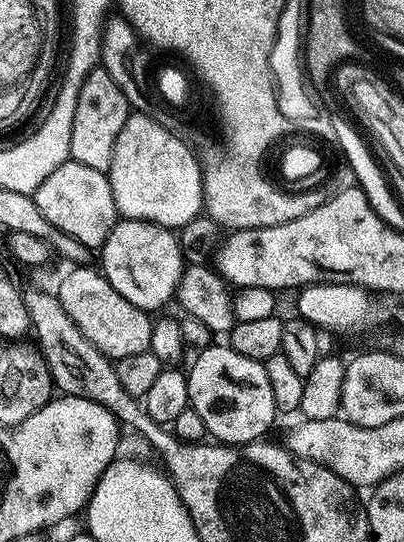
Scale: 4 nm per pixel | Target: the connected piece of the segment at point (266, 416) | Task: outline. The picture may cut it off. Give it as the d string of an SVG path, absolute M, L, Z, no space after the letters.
M213 344L195 355L192 367L187 367L188 401L190 409L202 416L202 424L217 443L243 446L258 442L278 419L274 391L266 377L264 363L250 360L234 352L227 344Z

